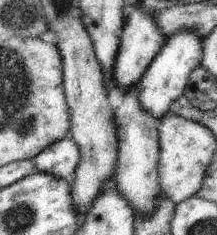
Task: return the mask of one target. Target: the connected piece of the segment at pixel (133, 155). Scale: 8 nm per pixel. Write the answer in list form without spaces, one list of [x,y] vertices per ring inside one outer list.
[[[133,88],[132,93],[125,97],[125,103],[116,111],[116,120],[120,134],[120,158],[116,169],[118,190],[134,207],[137,214],[145,218],[153,216],[162,204],[162,183],[160,176],[160,157],[162,147],[160,142],[160,125],[162,119],[157,119],[139,99],[140,90]]]

